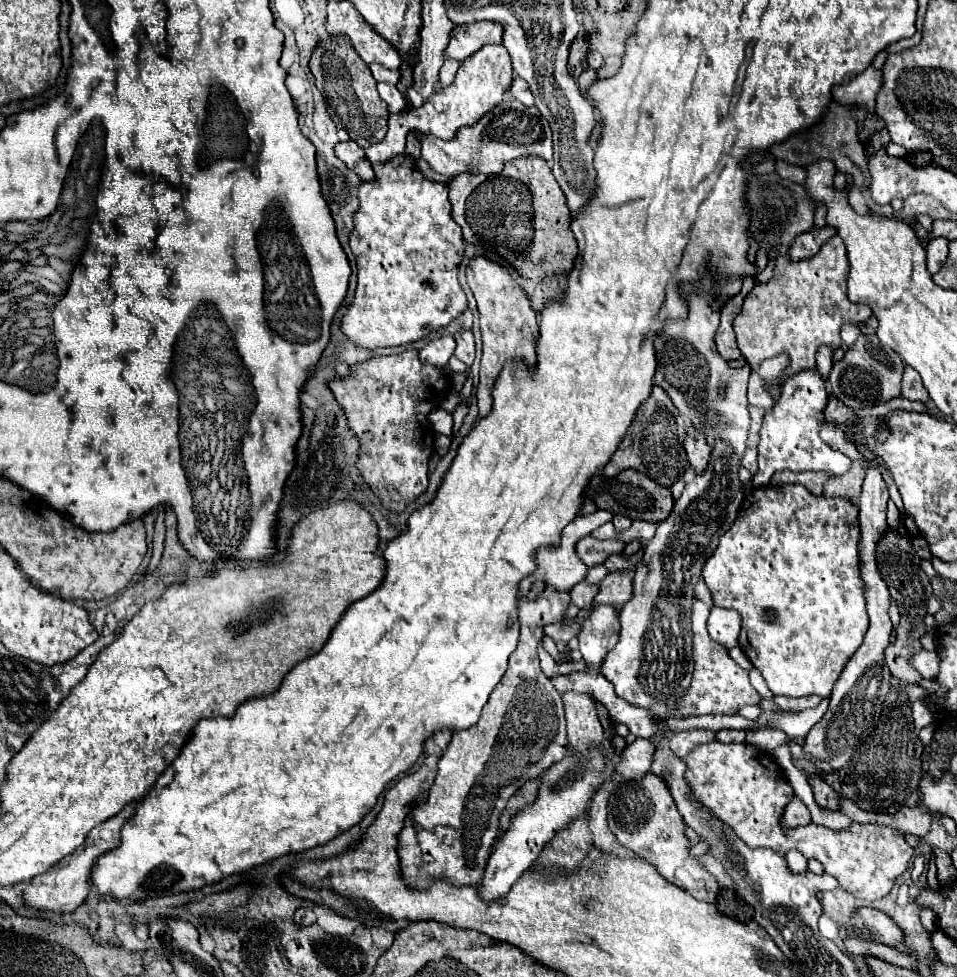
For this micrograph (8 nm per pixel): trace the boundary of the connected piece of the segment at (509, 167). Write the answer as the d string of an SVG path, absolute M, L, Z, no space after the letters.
M536 156L518 158L506 164L502 170L504 178L520 180L520 182L488 182L484 174L460 174L450 182L450 202L452 216L462 228L462 236L466 244L486 244L492 246L510 266L516 268L518 276L524 280L546 280L560 274L568 274L576 260L576 238L570 230L570 210L566 206L564 192L560 190L554 174L548 168L546 160L538 160Z

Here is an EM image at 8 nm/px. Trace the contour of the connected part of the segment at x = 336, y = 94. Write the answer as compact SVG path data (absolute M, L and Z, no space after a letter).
M326 36L320 38L314 46L312 58L308 62L310 72L316 78L316 88L322 92L328 104L328 114L332 116L338 128L344 128L354 142L362 148L370 148L376 142L382 142L388 130L388 108L386 102L378 96L376 80L354 46L350 44L348 36Z

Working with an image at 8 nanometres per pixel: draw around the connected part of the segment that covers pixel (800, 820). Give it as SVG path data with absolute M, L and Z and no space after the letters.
M792 796L790 804L786 806L784 810L784 816L782 816L782 826L804 826L804 824L810 824L810 812L808 808L804 806L804 802L796 796Z

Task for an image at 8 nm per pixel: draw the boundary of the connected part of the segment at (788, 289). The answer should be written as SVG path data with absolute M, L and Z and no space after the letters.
M832 236L810 260L792 262L786 256L778 256L772 280L754 286L734 320L736 342L750 368L758 368L762 360L786 352L790 366L782 376L784 380L796 368L816 366L816 350L820 344L840 344L842 322L866 322L872 312L866 304L852 304L848 300L846 272L846 246L838 236Z

